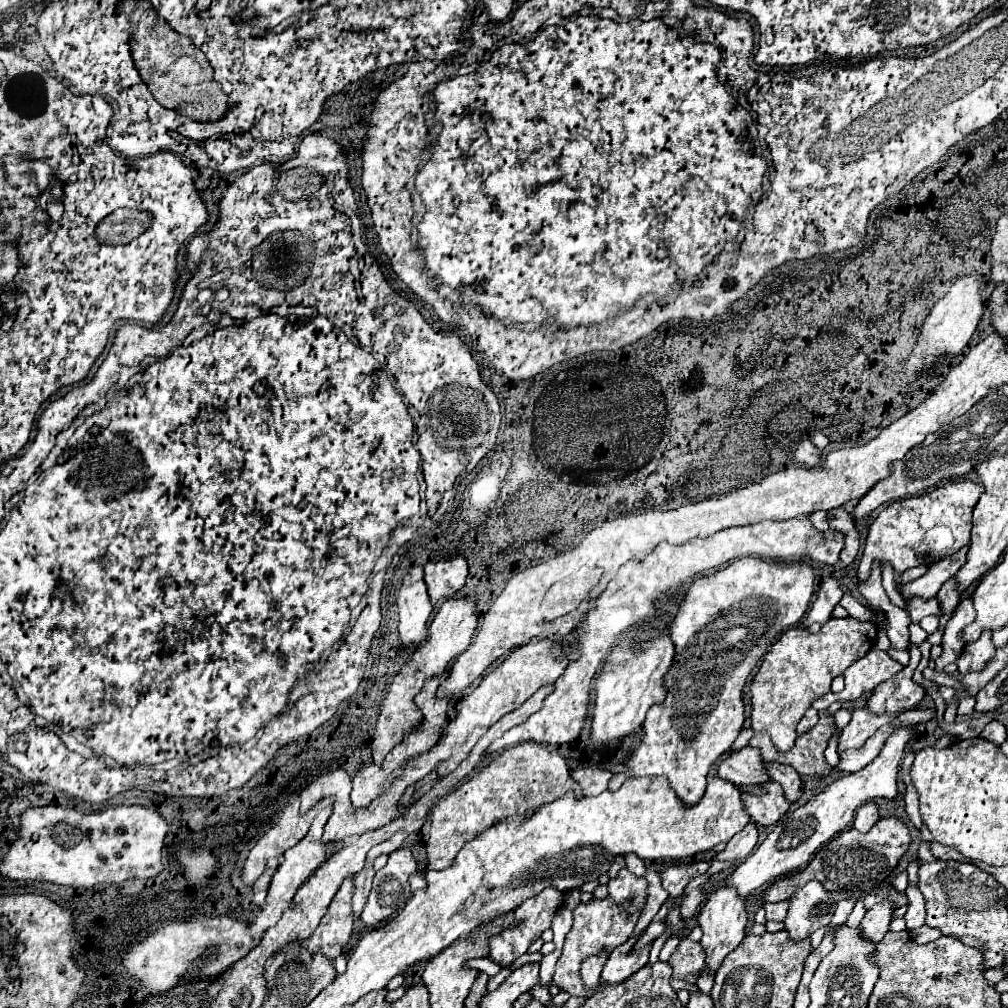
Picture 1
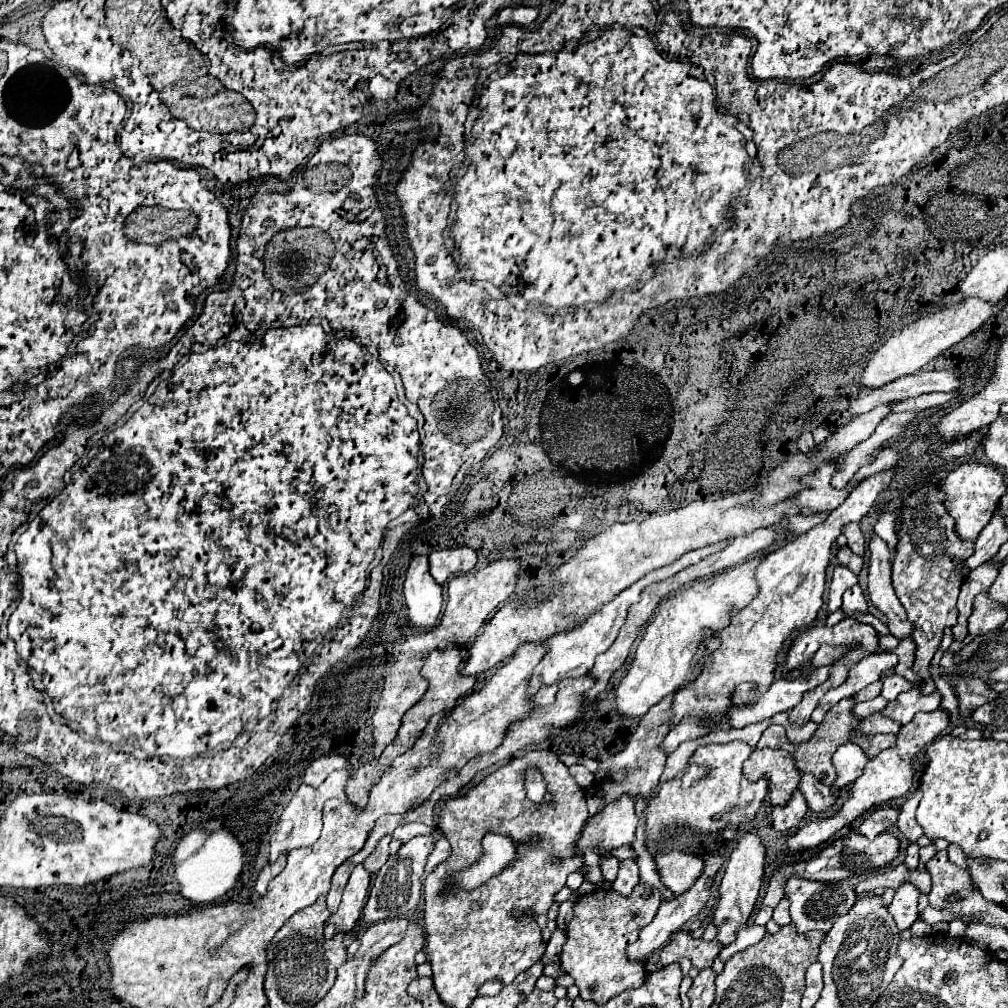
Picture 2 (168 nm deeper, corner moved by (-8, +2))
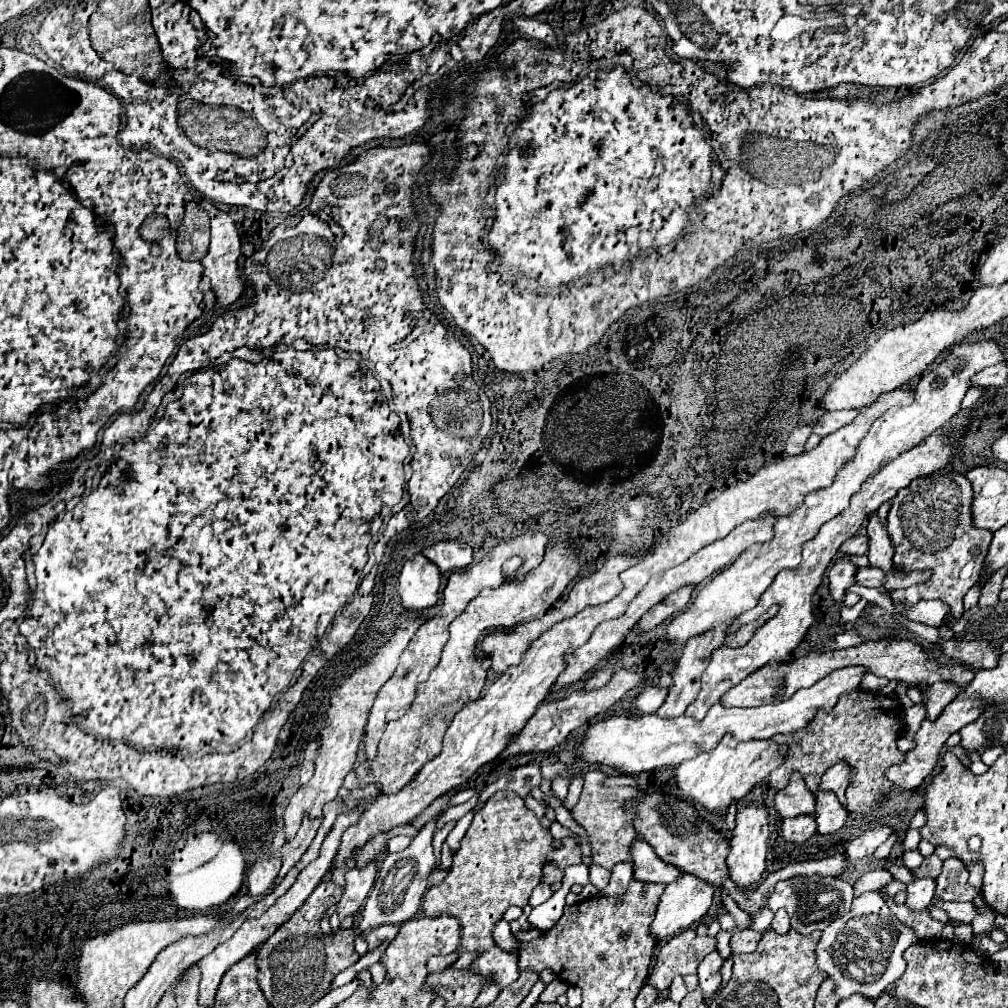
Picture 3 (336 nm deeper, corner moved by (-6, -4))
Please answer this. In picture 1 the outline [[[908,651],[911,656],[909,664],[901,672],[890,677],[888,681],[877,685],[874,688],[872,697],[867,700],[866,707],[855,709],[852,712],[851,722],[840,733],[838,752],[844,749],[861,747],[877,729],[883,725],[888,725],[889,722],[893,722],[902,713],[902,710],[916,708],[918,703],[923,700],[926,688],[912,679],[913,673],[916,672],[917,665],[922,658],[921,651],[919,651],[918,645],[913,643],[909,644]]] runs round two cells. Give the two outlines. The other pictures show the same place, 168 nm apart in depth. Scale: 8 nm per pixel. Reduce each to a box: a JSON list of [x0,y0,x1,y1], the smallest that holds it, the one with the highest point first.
[[867,643,926,714],[838,707,902,752]]

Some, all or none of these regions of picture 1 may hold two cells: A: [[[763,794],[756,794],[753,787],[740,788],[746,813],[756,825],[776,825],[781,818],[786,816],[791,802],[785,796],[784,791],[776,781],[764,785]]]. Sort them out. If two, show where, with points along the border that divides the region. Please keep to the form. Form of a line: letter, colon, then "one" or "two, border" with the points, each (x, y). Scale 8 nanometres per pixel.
A: one

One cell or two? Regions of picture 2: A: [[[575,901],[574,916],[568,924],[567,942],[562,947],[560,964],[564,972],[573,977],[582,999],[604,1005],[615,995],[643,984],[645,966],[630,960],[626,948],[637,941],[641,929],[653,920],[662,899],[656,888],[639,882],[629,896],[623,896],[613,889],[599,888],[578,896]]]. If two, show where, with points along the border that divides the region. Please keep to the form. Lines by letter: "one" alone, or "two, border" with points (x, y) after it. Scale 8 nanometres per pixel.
A: one

